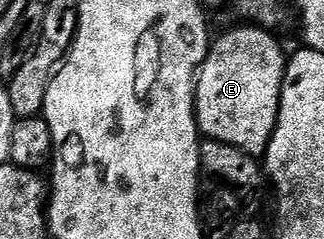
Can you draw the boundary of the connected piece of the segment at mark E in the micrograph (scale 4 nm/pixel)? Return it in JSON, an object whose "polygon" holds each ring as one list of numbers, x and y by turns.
{"polygon":[[239,24,208,47,208,55,196,76,196,125,205,139,225,142,253,156,263,155,278,120,280,93,284,83,286,53,275,33,259,26]]}

